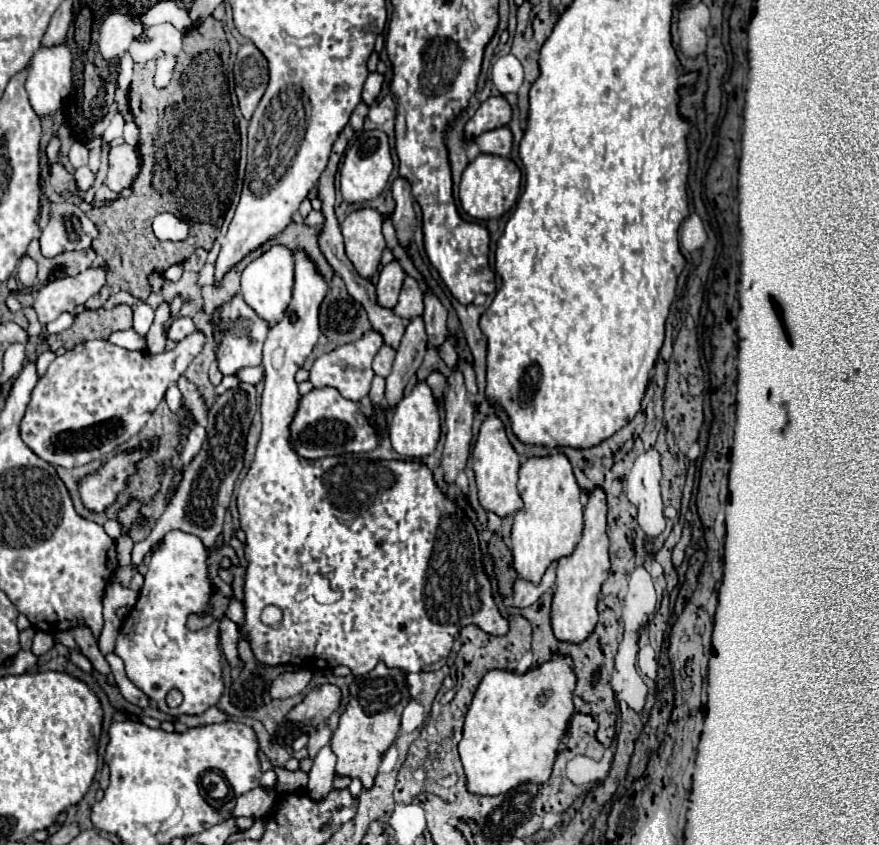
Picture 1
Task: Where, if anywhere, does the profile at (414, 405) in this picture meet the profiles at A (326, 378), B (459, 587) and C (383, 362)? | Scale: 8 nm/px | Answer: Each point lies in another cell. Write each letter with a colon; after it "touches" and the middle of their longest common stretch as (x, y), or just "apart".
A: apart
B: touches (413, 458)
C: apart

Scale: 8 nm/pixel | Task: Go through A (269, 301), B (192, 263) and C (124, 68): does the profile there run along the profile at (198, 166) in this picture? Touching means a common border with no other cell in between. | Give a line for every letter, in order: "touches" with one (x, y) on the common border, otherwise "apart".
A: apart
B: touches (195, 250)
C: touches (132, 77)

